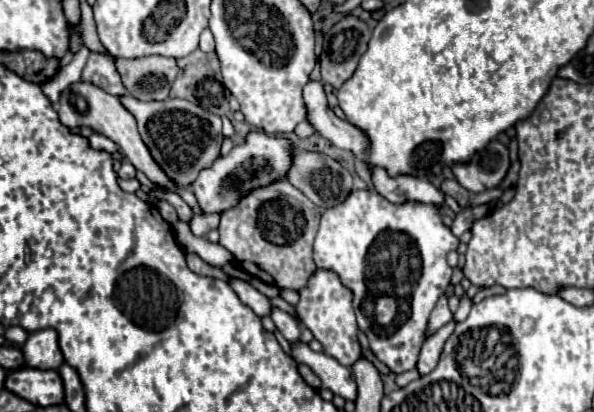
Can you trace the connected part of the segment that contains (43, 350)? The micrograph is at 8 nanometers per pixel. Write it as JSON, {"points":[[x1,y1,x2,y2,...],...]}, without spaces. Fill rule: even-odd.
{"points":[[51,328,31,332,23,344,23,358,31,368,59,370,63,364,63,354,57,344,57,332]]}

